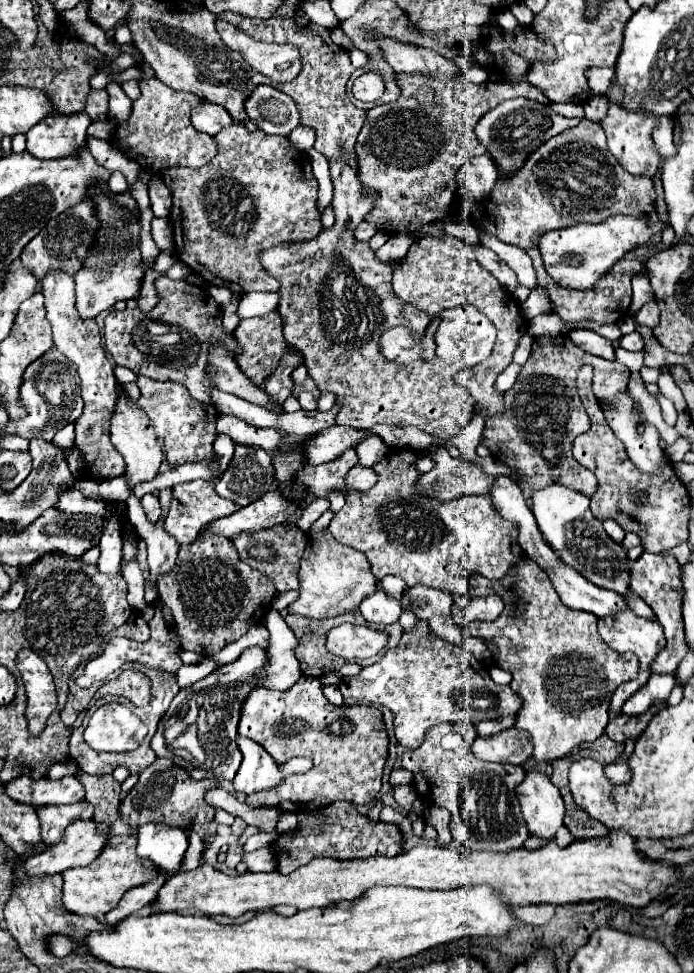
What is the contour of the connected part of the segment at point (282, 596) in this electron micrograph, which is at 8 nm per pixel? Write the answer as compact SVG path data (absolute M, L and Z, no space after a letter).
M282 591L282 593L276 593L274 595L274 601L272 601L272 609L282 611L282 609L286 609L296 599L298 599L298 591Z

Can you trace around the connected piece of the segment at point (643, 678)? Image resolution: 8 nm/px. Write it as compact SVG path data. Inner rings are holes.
M620 611L616 617L612 619L602 619L598 623L598 631L600 631L600 637L614 649L614 651L632 651L638 661L640 661L640 673L634 681L630 683L624 683L624 687L618 687L612 695L612 701L610 701L610 713L612 715L620 715L622 713L622 705L626 703L626 699L630 699L642 685L646 685L648 677L650 677L650 665L652 665L652 659L656 659L656 655L660 653L660 649L664 649L664 631L660 627L660 623L656 621L648 621L648 619L642 619L638 615L634 615L632 611Z

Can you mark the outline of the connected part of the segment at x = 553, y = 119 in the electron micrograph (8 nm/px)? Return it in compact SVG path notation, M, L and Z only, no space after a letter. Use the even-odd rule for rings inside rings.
M506 99L506 103L500 103L500 107L494 107L480 119L480 123L476 125L476 135L480 143L486 145L486 153L490 155L490 159L496 163L500 179L508 179L528 161L528 155L532 155L532 151L544 145L550 137L560 135L580 121L580 118L566 119L554 113L550 105L532 99Z

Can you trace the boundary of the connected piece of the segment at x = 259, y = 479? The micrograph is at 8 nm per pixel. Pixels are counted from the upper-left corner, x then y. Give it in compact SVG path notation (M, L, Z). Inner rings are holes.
M236 443L232 463L228 463L228 469L218 479L216 493L244 507L268 493L272 483L274 467L268 451L262 447L240 447Z

